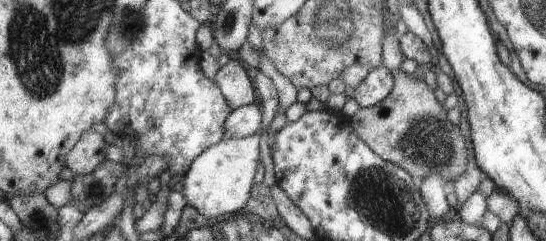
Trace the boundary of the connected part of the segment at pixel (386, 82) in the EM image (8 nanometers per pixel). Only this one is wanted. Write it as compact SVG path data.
M384 66L370 69L368 75L354 87L353 99L361 108L370 108L383 101L394 87L395 77Z

